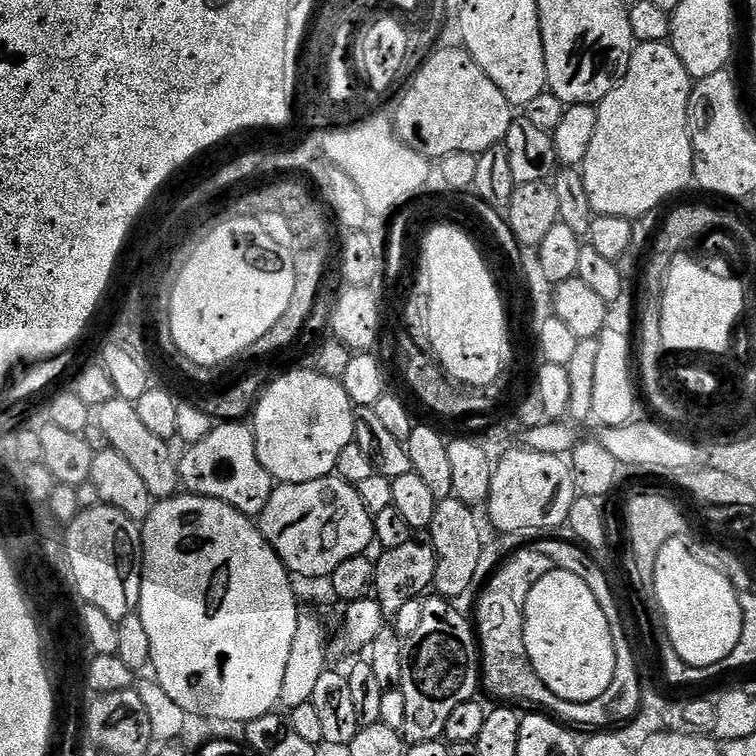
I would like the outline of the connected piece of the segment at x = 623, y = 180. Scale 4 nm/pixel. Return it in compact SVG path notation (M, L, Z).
M650 42L633 47L626 74L616 81L610 94L606 94L596 109L598 126L582 165L586 195L590 197L590 206L595 215L635 218L659 209L663 200L678 195L688 183L693 183L692 135L688 129L693 83L686 66L682 66L682 58L674 54L671 43Z

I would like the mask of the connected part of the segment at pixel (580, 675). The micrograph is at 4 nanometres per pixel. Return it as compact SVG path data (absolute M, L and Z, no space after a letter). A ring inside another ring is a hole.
M553 568L546 578L534 582L534 590L530 590L524 607L524 637L526 654L530 654L538 678L542 678L558 698L585 704L606 694L610 682L614 682L616 655L610 622L606 622L594 590L590 590L578 574Z

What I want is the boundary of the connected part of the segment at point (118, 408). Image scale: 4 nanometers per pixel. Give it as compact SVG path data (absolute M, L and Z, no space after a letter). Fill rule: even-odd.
M116 395L110 402L103 404L95 413L95 423L100 423L100 432L105 436L107 447L118 450L132 469L142 478L146 490L150 490L153 501L168 500L181 491L180 466L177 457L172 457L169 441L153 434L139 416L135 403Z

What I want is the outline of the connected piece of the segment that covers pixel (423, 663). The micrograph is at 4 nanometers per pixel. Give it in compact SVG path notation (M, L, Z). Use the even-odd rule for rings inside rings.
M429 595L423 601L422 622L412 637L402 640L402 678L398 685L400 693L406 698L406 722L404 723L403 737L409 745L440 740L446 730L446 722L450 713L462 702L473 699L477 695L476 687L482 684L480 670L480 646L473 621L468 620L455 608L451 599Z

